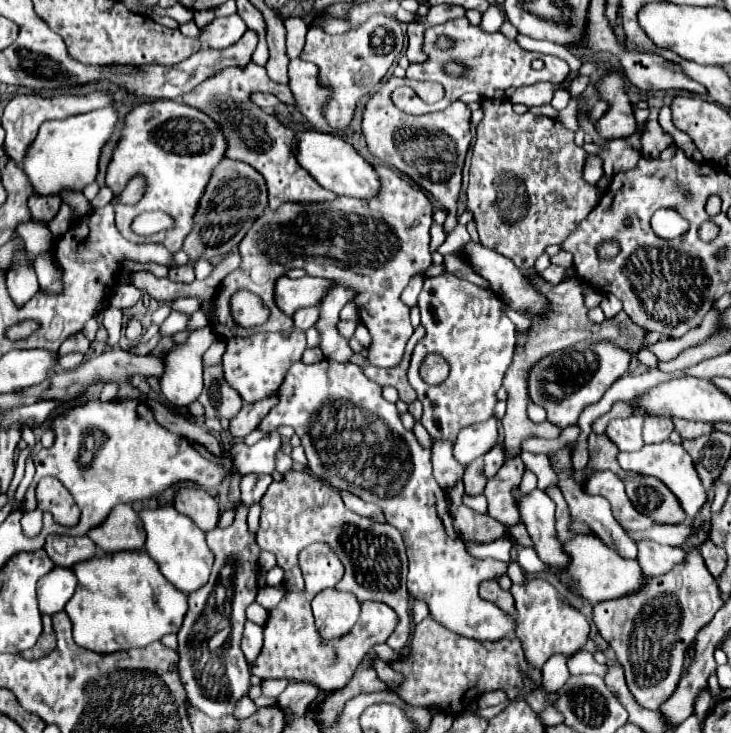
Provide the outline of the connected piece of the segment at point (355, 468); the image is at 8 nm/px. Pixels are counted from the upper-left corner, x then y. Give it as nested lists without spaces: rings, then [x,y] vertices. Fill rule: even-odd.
[[[323,359],[315,365],[305,365],[299,361],[289,369],[285,385],[281,385],[277,397],[279,403],[261,421],[259,429],[275,431],[275,425],[291,425],[301,437],[301,445],[307,455],[307,467],[311,469],[311,473],[315,473],[319,479],[325,479],[331,487],[339,491],[353,493],[363,501],[375,501],[383,507],[387,523],[401,531],[407,547],[409,593],[415,599],[427,601],[433,619],[451,629],[453,633],[477,641],[499,641],[513,635],[515,621],[509,615],[505,615],[505,611],[501,611],[495,603],[479,597],[479,585],[485,579],[495,579],[497,573],[507,571],[507,563],[497,559],[475,559],[467,553],[461,537],[453,529],[447,493],[437,485],[433,477],[431,451],[423,449],[417,443],[413,431],[407,431],[403,427],[395,403],[389,403],[381,397],[381,387],[369,381],[363,375],[363,369],[353,363],[337,363],[331,359]],[[437,495],[443,495],[443,519],[439,517]]]

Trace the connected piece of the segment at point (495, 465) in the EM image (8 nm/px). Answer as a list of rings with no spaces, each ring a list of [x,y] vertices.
[[[497,443],[487,455],[487,461],[485,461],[485,475],[487,477],[493,477],[493,473],[497,473],[497,469],[503,465],[505,461],[505,449],[503,449],[503,443]]]

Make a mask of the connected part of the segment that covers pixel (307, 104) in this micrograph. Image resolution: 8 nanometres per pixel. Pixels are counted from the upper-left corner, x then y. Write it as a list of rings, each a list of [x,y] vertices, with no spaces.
[[[300,58],[292,59],[288,65],[289,87],[297,97],[297,109],[307,117],[307,121],[323,133],[333,133],[325,119],[321,117],[321,105],[327,101],[329,93],[319,87],[317,81],[317,67],[311,62],[301,61]]]

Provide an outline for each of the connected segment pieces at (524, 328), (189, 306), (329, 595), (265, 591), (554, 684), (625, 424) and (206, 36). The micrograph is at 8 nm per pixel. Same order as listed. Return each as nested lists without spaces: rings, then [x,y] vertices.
[[[509,307],[505,309],[505,313],[509,313],[509,319],[517,325],[517,331],[519,333],[529,333],[529,327],[531,327],[531,321],[527,317],[519,317],[517,313],[513,313]]]
[[[187,297],[187,299],[177,299],[177,301],[171,303],[171,311],[179,311],[179,313],[185,313],[185,315],[191,315],[191,313],[197,311],[197,309],[199,309],[199,305],[197,305],[197,301],[193,301],[191,297]]]
[[[325,589],[313,599],[313,615],[319,633],[329,637],[345,635],[359,617],[359,601],[353,593],[341,593],[337,589]]]
[[[263,587],[263,589],[259,589],[257,603],[261,603],[267,611],[271,611],[281,601],[283,593],[285,593],[283,587]]]
[[[553,655],[547,659],[547,663],[541,667],[543,671],[543,685],[545,689],[557,691],[557,687],[565,685],[569,679],[569,669],[567,669],[567,657],[565,655]]]
[[[627,417],[611,421],[606,428],[606,435],[619,447],[619,451],[641,449],[643,443],[643,417]]]
[[[239,15],[219,17],[213,19],[209,25],[203,27],[201,35],[197,37],[199,43],[211,47],[211,49],[225,49],[239,41],[239,37],[245,33],[247,25],[241,21]]]

